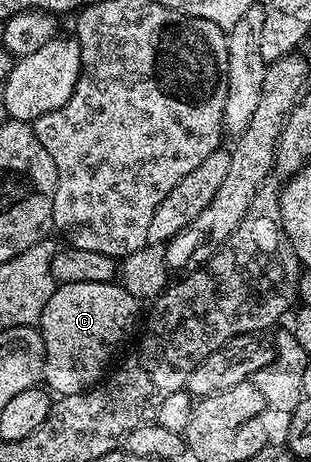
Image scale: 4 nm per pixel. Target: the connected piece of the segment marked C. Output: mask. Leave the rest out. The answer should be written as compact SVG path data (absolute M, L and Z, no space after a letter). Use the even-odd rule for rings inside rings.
M71 282L54 290L50 301L43 307L39 331L45 343L45 375L43 384L50 393L58 397L79 394L93 387L106 375L113 351L125 340L125 331L137 316L139 301L120 283L112 282Z

